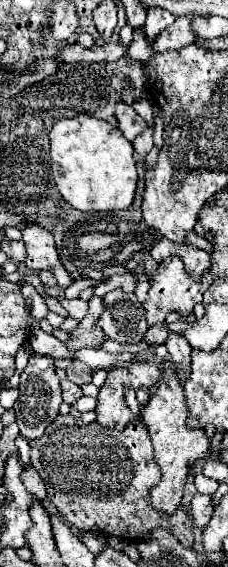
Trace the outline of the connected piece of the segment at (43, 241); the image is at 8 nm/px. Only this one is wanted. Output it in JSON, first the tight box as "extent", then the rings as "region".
{"extent":[23,225,75,289],"region":[[[27,225],[23,229],[23,241],[27,247],[27,259],[25,259],[27,269],[51,271],[61,289],[67,289],[69,285],[73,285],[75,279],[61,263],[51,231],[47,231],[45,227],[39,227],[39,225]]]}

